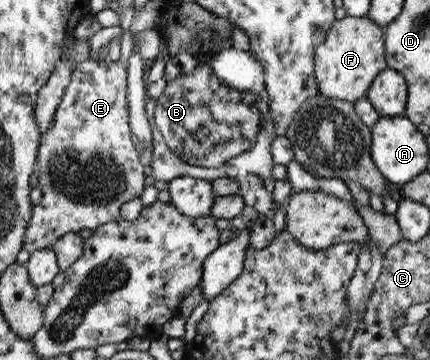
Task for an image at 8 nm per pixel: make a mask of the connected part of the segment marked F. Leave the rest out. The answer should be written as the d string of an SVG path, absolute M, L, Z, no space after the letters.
M367 16L336 20L325 41L315 48L314 76L319 94L352 103L365 98L373 80L388 68L384 46L384 29Z

